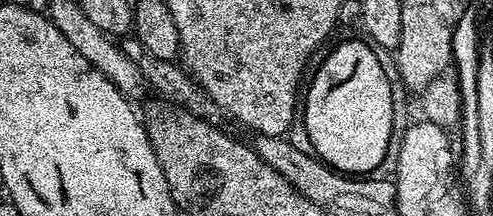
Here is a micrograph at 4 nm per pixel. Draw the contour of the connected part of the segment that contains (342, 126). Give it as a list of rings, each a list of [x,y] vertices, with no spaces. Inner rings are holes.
[[[359,39],[340,44],[319,65],[310,88],[304,91],[306,135],[313,154],[327,167],[351,177],[373,173],[384,161],[388,137],[396,133],[392,85],[380,69],[369,42]]]

